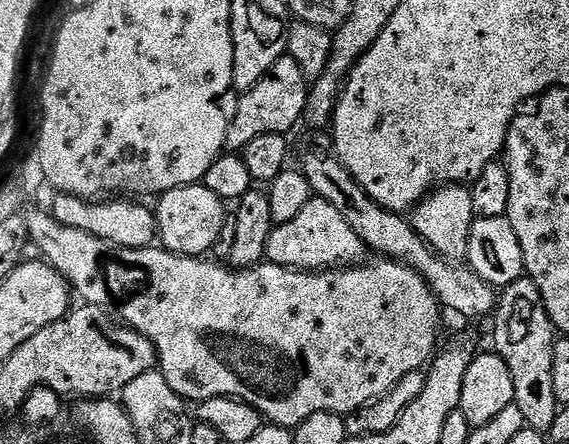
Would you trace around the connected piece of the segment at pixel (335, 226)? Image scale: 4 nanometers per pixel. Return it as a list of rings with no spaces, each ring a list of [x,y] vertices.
[[[312,197],[311,202],[293,216],[293,220],[278,223],[272,229],[266,261],[292,268],[331,268],[342,263],[339,262],[342,258],[350,256],[351,238],[353,231],[345,216],[341,216],[341,212],[325,199]]]

